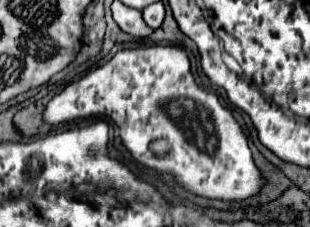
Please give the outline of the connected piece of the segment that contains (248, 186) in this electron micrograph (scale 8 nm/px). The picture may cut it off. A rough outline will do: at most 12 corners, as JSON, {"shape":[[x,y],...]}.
{"shape":[[179,47],[123,49],[47,103],[111,117],[139,163],[201,197],[263,177]]}

